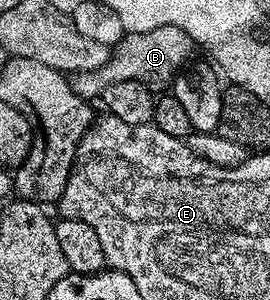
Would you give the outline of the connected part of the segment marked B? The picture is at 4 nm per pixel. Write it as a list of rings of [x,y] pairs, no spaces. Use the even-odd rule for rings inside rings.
[[[164,26],[151,28],[151,32],[126,33],[112,51],[107,64],[103,64],[103,68],[95,68],[95,72],[79,72],[75,75],[71,82],[73,91],[80,98],[97,100],[111,84],[119,84],[123,80],[135,80],[154,92],[164,91],[172,87],[174,79],[189,62],[187,60],[192,56],[193,50],[195,51],[195,43],[191,36],[187,36],[187,32],[183,32],[183,28]]]

